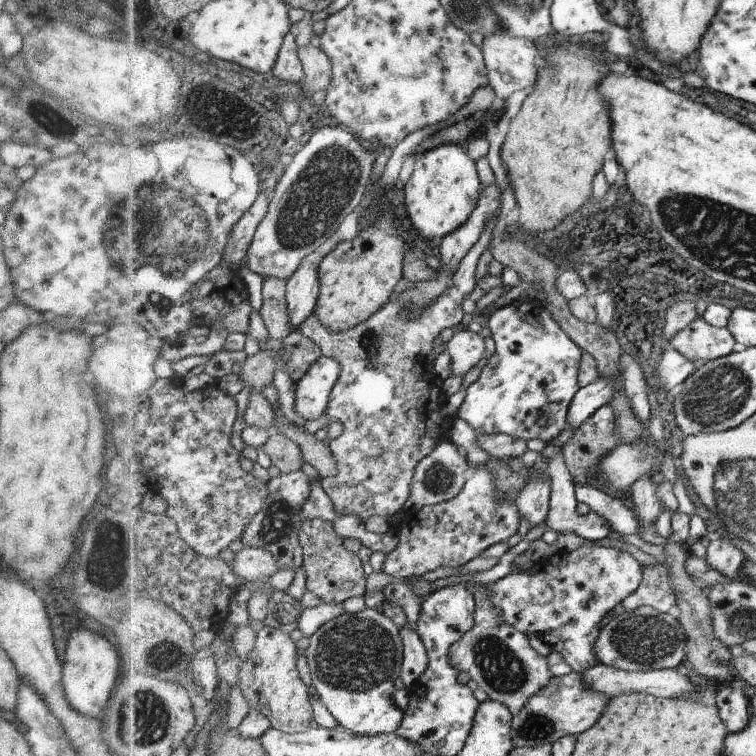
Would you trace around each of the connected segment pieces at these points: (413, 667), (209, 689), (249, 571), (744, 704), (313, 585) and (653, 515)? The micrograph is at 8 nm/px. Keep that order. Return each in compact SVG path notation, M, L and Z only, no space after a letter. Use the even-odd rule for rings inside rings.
M408 624L402 627L400 634L405 654L401 678L404 688L410 688L424 673L428 665L428 656L420 636Z
M200 647L198 656L194 657L194 664L191 671L192 680L202 688L202 693L208 703L215 696L215 688L218 685L216 676L215 654L212 647Z
M245 547L231 566L238 578L249 582L270 581L281 570L276 556L261 547Z
M731 684L722 688L714 696L716 704L720 709L720 717L728 728L730 734L744 730L750 720L748 714L748 698L744 695L742 688Z
M308 518L301 531L301 544L305 554L307 571L306 587L318 595L323 603L343 604L354 596L366 595L366 572L364 562L356 552L350 552L344 544L344 538L336 532L332 522L322 518Z
M652 476L640 477L633 485L634 493L630 505L640 522L640 532L637 535L650 544L665 546L665 541L661 540L659 532L654 528L654 522L664 509L659 500L657 482Z

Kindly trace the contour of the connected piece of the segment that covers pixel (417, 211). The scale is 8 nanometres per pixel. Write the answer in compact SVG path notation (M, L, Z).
M440 144L434 149L418 150L415 156L414 170L404 187L408 216L424 238L445 238L462 227L477 208L481 195L476 166L460 146Z

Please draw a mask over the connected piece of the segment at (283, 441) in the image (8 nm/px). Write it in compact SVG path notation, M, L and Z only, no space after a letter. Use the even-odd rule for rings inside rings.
M276 433L272 436L264 450L270 456L273 465L283 473L302 471L302 466L306 463L300 444L285 434Z

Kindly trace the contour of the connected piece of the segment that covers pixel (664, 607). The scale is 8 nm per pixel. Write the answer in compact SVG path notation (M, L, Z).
M660 564L641 566L644 579L641 587L631 596L626 596L621 604L626 611L634 611L642 606L650 606L658 612L667 613L676 603L676 596L668 586L668 570Z

